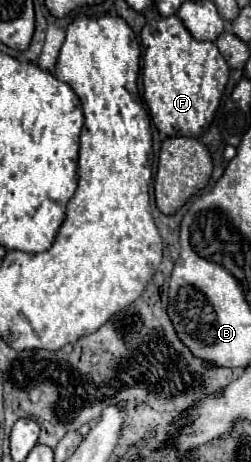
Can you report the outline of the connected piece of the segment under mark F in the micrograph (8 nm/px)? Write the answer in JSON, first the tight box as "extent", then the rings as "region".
{"extent":[141,16,229,136],"region":[[[177,16],[169,18],[153,18],[145,24],[141,32],[143,48],[145,48],[145,58],[143,58],[143,96],[145,104],[149,108],[151,120],[155,128],[163,136],[203,136],[213,122],[213,116],[219,108],[227,78],[229,78],[229,66],[219,54],[215,42],[199,42],[195,40],[189,30],[183,26],[183,22]]]}

